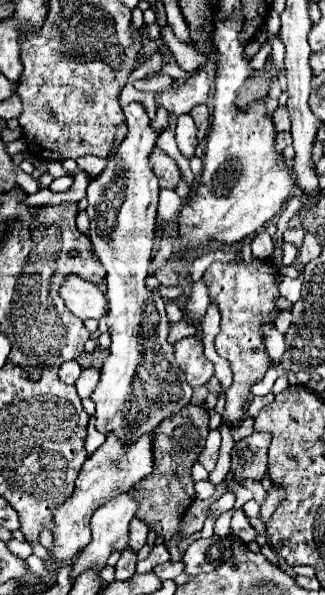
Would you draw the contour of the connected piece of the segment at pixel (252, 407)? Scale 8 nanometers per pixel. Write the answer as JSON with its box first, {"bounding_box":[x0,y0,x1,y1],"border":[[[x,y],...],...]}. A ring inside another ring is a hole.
{"bounding_box":[248,393,274,417],"border":[[[268,393],[266,397],[254,397],[250,403],[248,403],[248,415],[250,417],[256,417],[260,413],[260,409],[264,409],[266,405],[270,405],[274,401],[274,393]]]}

